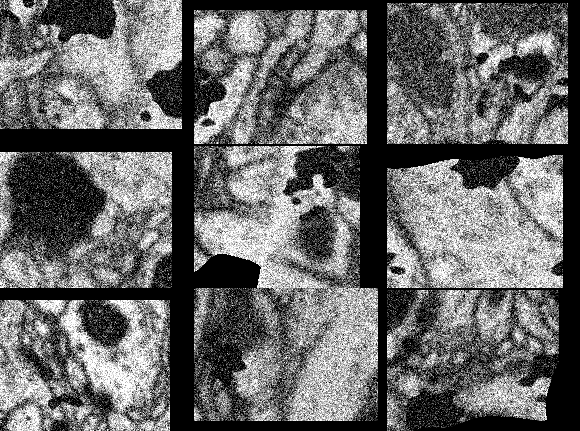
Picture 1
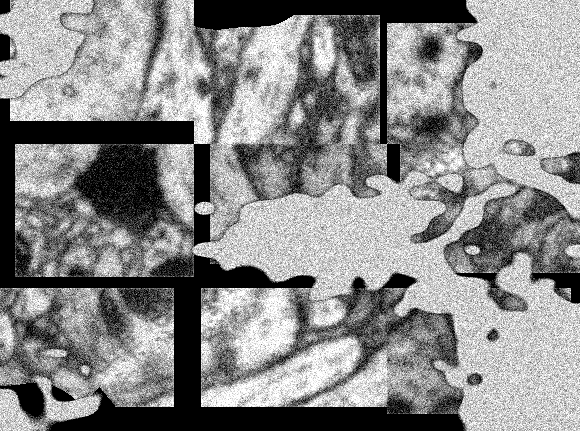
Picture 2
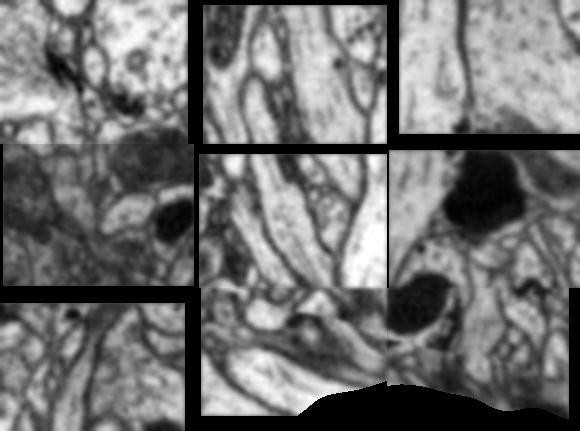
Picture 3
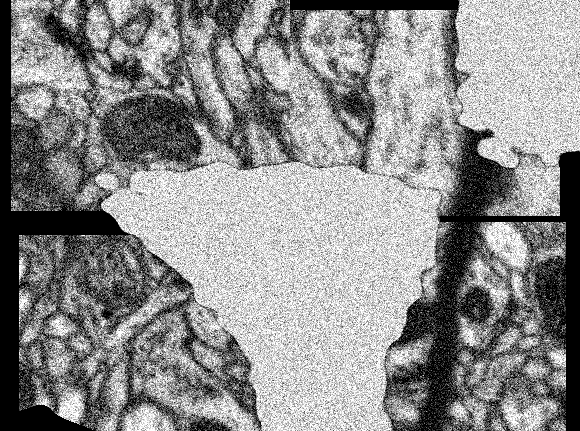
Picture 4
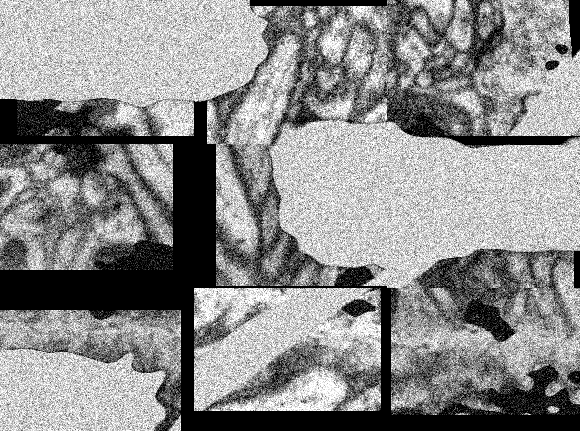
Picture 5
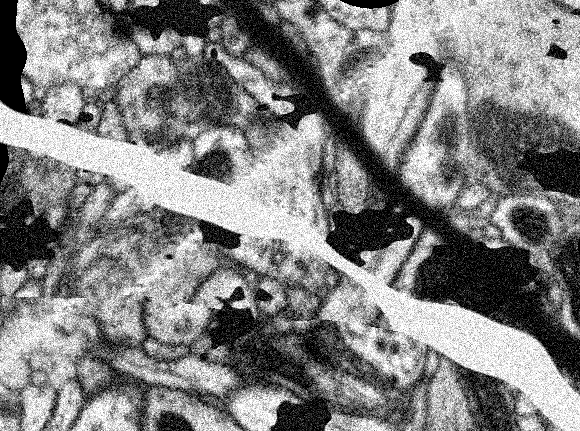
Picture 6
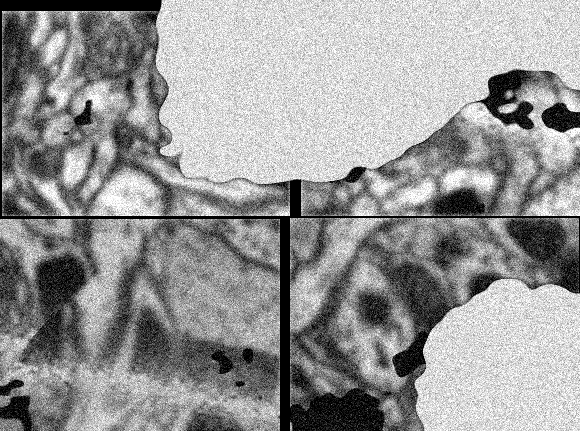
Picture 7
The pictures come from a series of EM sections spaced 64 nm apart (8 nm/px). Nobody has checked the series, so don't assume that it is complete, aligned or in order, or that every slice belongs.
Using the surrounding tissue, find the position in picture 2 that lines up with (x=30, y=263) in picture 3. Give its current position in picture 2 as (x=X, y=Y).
(x=543, y=239)

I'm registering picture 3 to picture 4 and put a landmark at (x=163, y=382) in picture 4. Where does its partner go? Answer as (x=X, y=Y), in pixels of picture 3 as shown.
(x=124, y=385)

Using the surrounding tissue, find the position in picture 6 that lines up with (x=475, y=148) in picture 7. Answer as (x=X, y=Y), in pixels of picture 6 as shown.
(x=228, y=99)

